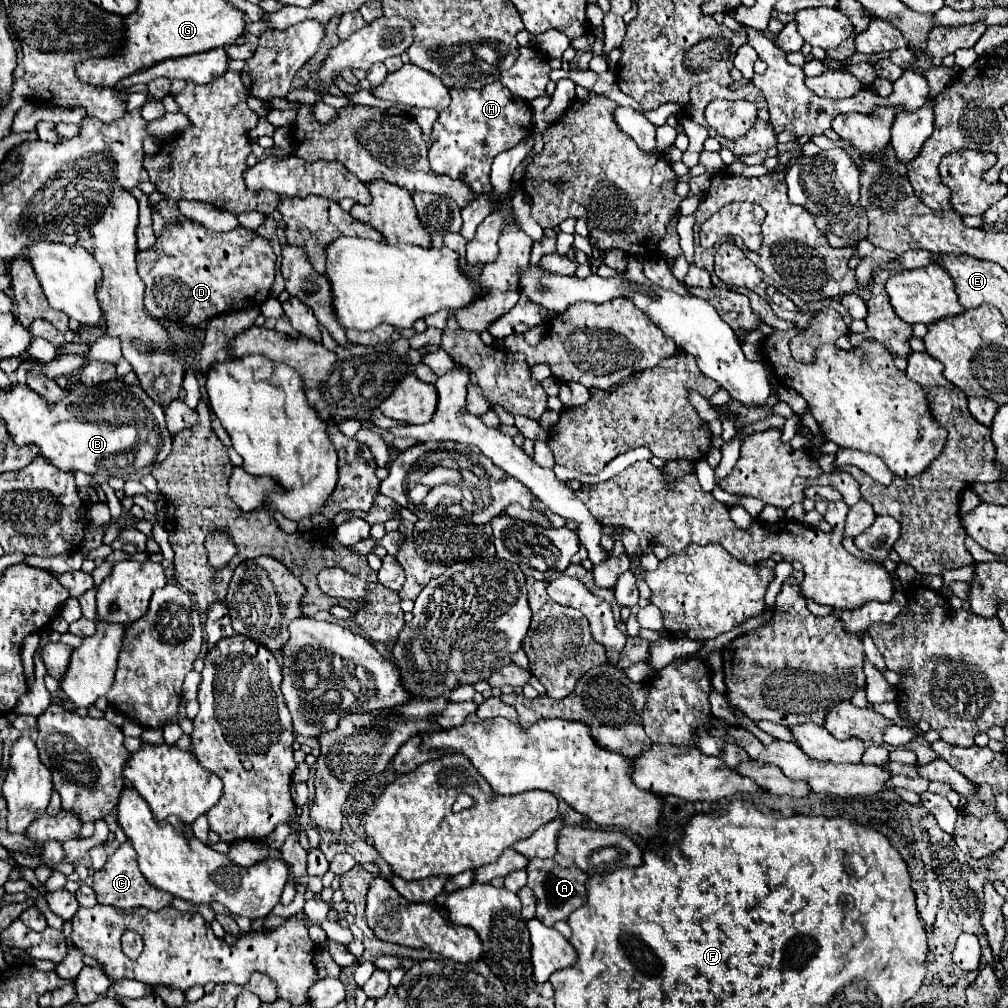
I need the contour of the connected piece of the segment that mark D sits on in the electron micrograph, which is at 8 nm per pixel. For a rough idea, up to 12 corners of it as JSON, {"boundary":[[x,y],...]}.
{"boundary":[[175,201],[137,253],[151,317],[199,325],[269,297],[275,253]]}

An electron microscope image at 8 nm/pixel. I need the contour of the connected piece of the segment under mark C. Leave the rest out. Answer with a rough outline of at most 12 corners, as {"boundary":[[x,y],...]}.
{"boundary":[[129,841],[97,871],[97,901],[159,911],[173,899],[147,883]]}

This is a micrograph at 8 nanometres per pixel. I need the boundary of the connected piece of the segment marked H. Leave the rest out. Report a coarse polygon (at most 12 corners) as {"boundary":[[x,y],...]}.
{"boundary":[[499,81],[453,89],[431,169],[489,193],[491,161],[531,137],[533,109]]}

